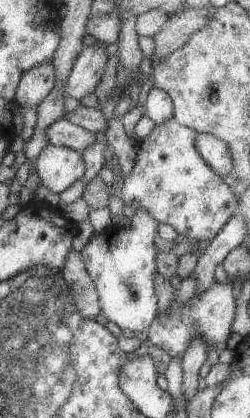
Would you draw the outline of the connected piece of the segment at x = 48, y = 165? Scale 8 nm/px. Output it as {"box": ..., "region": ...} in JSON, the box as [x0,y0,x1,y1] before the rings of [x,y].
{"box":[36,143,85,194],"region":[[[48,143],[36,159],[41,184],[60,194],[84,176],[85,160],[80,151]]]}

